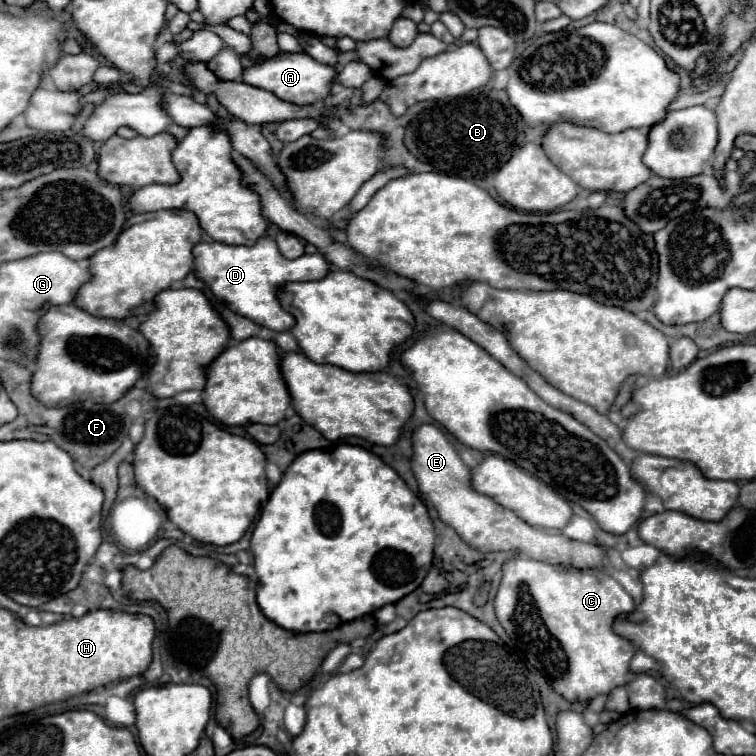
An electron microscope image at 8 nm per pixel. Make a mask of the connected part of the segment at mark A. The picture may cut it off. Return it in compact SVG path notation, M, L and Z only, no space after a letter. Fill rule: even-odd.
M280 52L276 58L262 60L254 64L252 68L244 70L242 80L256 86L264 88L272 94L276 94L280 100L298 104L298 106L308 106L314 102L322 102L330 94L330 86L336 78L336 68L334 66L324 66L320 62L314 62L306 52L296 52L296 54L286 54Z

